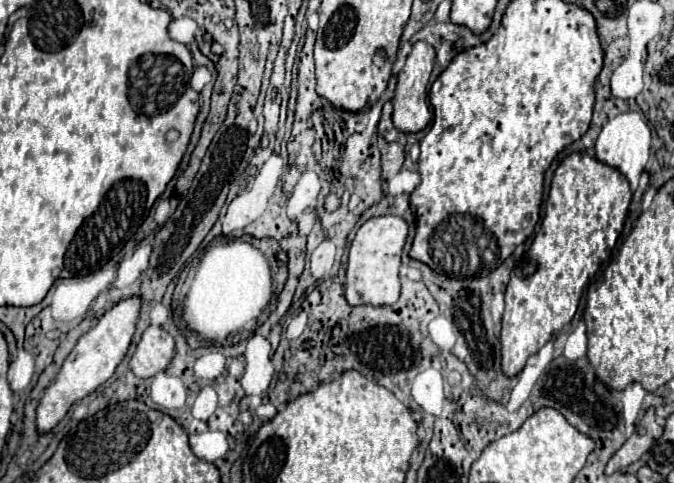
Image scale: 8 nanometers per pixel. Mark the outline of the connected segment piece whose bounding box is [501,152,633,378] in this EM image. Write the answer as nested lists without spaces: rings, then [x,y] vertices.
[[[587,152],[569,154],[559,164],[553,176],[551,190],[553,192],[549,192],[541,228],[525,260],[521,260],[513,268],[511,280],[505,292],[505,312],[503,312],[503,328],[501,328],[501,356],[503,356],[501,368],[503,368],[503,374],[507,374],[509,378],[517,376],[523,370],[527,358],[539,352],[539,348],[553,338],[555,328],[559,330],[561,326],[567,326],[571,322],[579,306],[581,294],[584,293],[601,264],[607,262],[611,256],[619,234],[623,230],[631,196],[633,196],[627,178],[619,170],[591,158]]]

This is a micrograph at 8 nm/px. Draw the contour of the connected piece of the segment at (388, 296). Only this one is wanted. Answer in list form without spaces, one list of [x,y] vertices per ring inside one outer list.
[[[373,216],[357,230],[351,248],[345,278],[345,298],[351,306],[395,304],[399,298],[401,250],[407,240],[407,222],[401,216]]]

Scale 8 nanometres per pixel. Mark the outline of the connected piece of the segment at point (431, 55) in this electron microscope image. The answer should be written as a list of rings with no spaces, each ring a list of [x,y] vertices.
[[[415,42],[413,52],[407,56],[403,70],[397,76],[397,90],[393,98],[393,124],[401,132],[419,132],[431,122],[431,110],[427,104],[427,84],[435,64],[435,50],[427,42]]]

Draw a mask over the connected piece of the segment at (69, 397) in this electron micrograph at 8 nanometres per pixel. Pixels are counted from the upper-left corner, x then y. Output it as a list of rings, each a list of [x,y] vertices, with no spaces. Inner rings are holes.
[[[139,296],[125,298],[125,300],[117,302],[111,310],[107,310],[99,318],[99,322],[77,340],[75,348],[67,356],[55,382],[45,390],[45,394],[39,402],[39,408],[37,408],[39,432],[49,432],[67,414],[67,410],[71,408],[73,402],[89,396],[91,392],[95,392],[103,382],[107,382],[113,376],[113,372],[117,370],[117,366],[121,364],[123,356],[129,350],[139,312],[141,312],[141,298]]]

